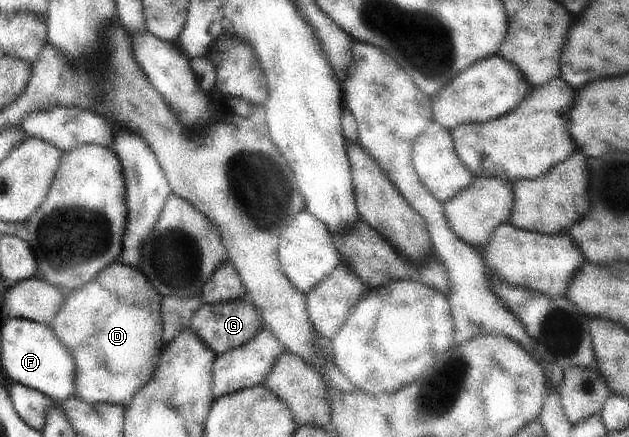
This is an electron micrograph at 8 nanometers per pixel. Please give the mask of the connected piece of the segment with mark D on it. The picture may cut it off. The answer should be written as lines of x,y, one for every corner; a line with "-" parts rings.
122,261
101,273
99,279
68,294
67,303
53,323
56,334
71,349
79,367
77,397
92,404
121,404
127,406
137,391
155,375
159,353
163,349
161,294
147,283
147,277

